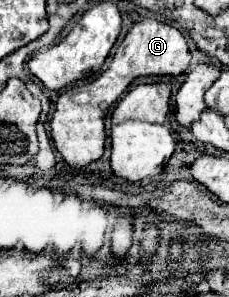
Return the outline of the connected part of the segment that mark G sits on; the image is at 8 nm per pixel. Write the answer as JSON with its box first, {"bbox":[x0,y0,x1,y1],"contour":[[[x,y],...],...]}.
{"bbox":[49,17,191,167],"contour":[[[143,17],[129,29],[107,71],[103,71],[93,83],[71,87],[59,97],[57,111],[49,121],[55,149],[71,167],[85,167],[91,161],[97,161],[105,149],[105,115],[129,83],[141,75],[181,75],[189,69],[189,63],[191,51],[187,37],[169,23]]]}

